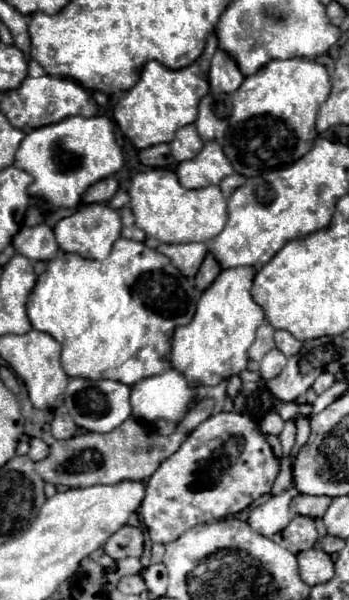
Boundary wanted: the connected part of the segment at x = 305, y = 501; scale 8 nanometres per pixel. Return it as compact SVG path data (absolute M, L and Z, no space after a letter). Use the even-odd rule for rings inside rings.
M297 495L291 501L291 511L299 513L299 515L307 515L307 517L315 517L321 519L329 507L331 499L329 497L311 497L311 495Z

